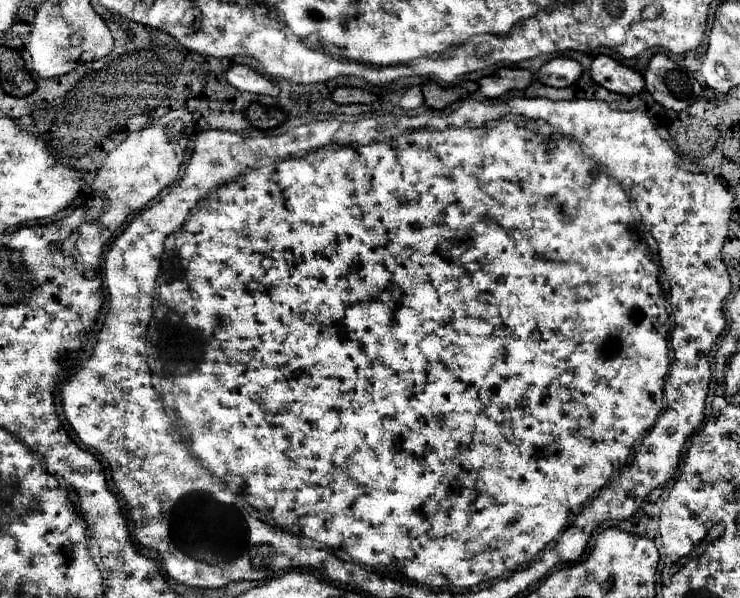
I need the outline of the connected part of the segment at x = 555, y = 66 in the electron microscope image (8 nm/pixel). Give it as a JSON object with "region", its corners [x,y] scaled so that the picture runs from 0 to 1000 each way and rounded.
{"region":[[[749,97],[743,104],[738,104],[730,120],[727,120],[727,134],[735,144],[749,144],[749,147],[765,147],[773,144],[786,124],[786,110],[773,100],[773,97]]]}

